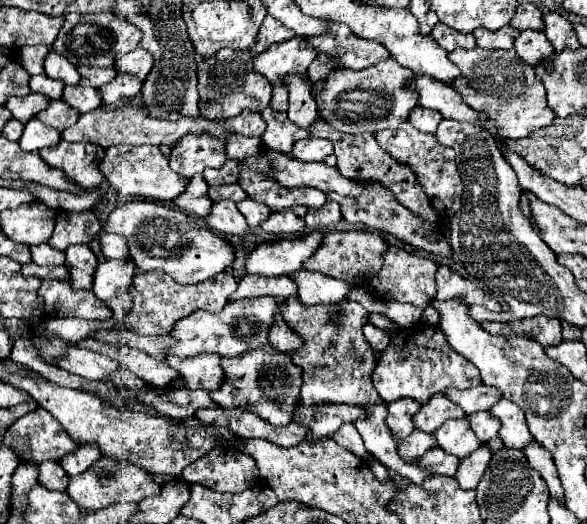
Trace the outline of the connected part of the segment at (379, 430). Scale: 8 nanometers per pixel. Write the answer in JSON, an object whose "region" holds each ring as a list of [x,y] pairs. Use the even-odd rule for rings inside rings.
{"region":[[[363,405],[367,417],[355,421],[355,427],[367,447],[367,451],[379,459],[389,471],[393,471],[395,475],[411,481],[411,483],[421,483],[427,475],[427,471],[419,469],[417,461],[415,463],[403,463],[403,459],[399,459],[397,455],[397,441],[391,437],[389,427],[385,425],[385,417],[387,417],[387,407],[385,405]]]}

